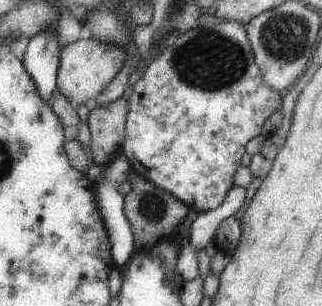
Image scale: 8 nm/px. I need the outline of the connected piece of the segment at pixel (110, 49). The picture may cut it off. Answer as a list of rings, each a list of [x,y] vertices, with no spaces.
[[[92,37],[70,41],[60,49],[59,65],[57,68],[56,90],[76,105],[90,105],[106,85],[121,71],[125,64],[127,50],[122,46],[114,46],[106,42],[98,42]]]

